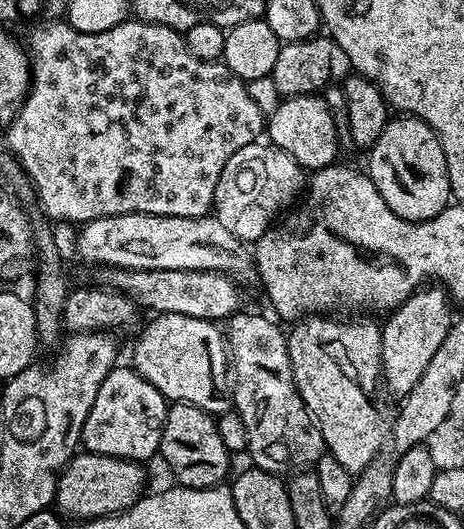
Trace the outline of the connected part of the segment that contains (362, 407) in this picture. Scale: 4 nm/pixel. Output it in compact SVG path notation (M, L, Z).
M302 318L297 321L298 324L286 336L286 350L290 355L290 365L292 366L292 374L294 375L294 385L298 388L300 398L304 402L304 406L310 411L314 417L315 424L322 431L322 441L326 443L326 452L330 455L345 472L351 474L362 474L367 471L379 459L378 451L381 450L392 436L394 427L395 409L390 408L390 404L386 401L387 393L384 391L384 381L382 379L382 329L376 323L370 320L312 320L316 318Z

